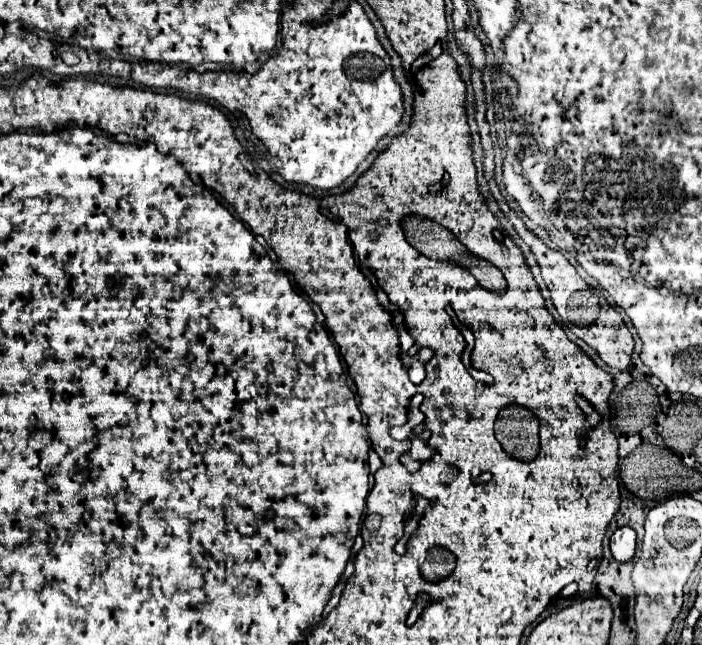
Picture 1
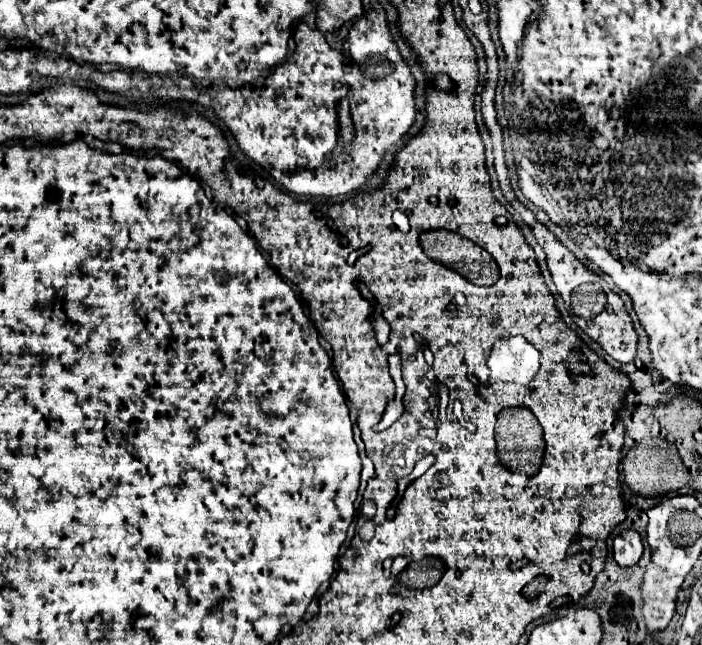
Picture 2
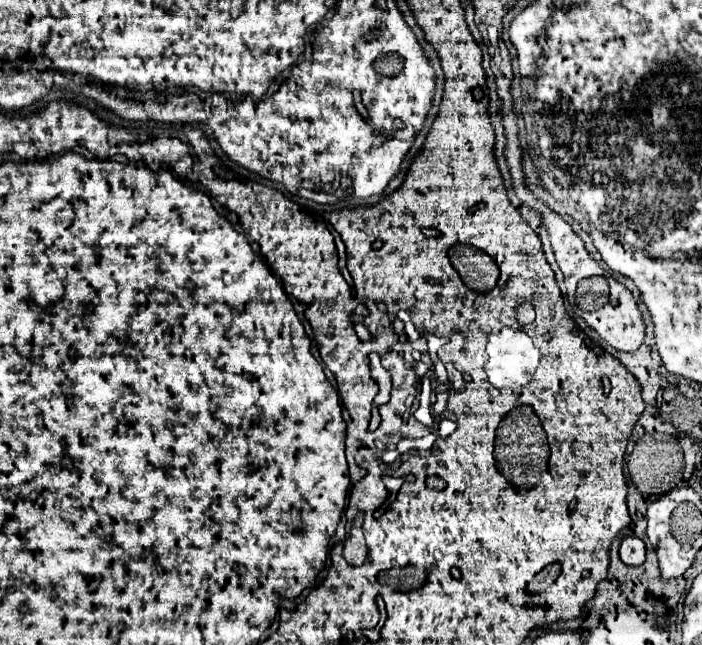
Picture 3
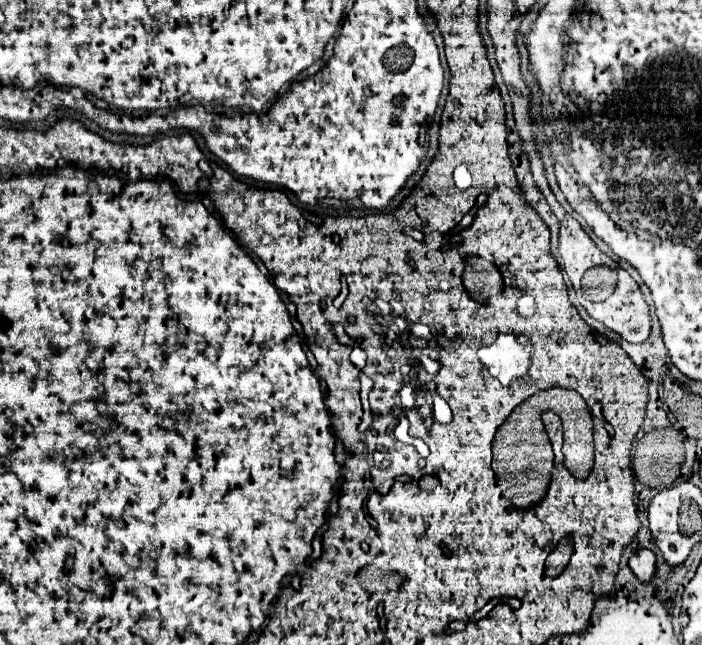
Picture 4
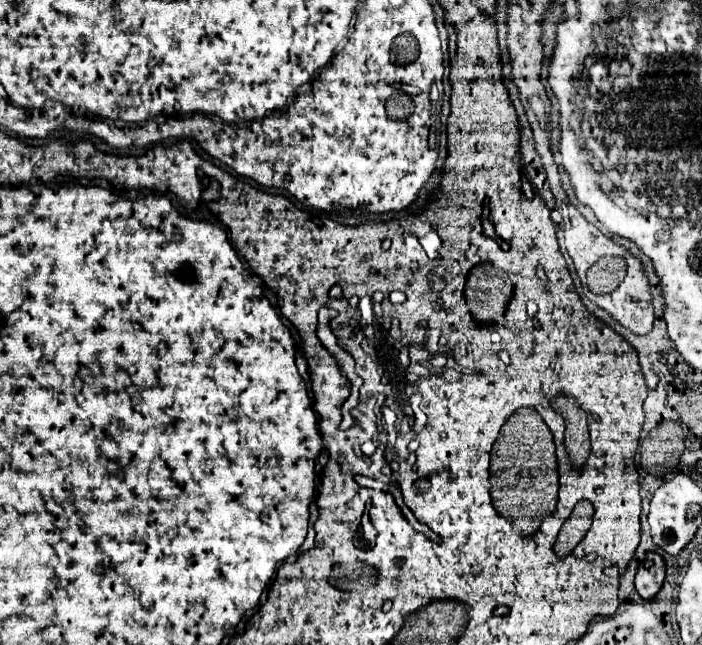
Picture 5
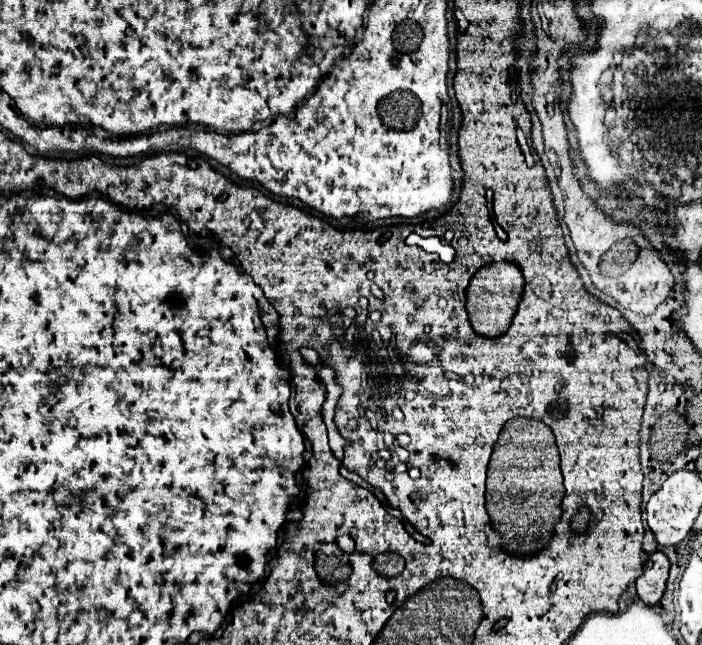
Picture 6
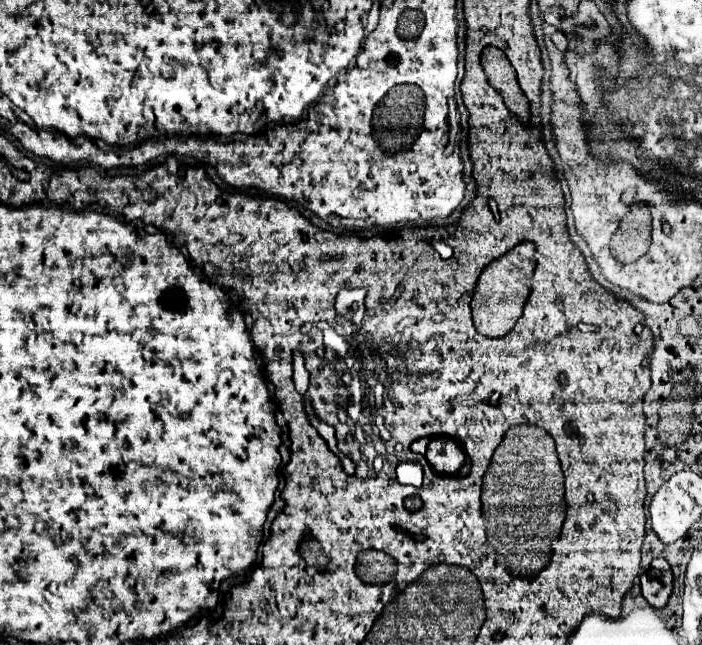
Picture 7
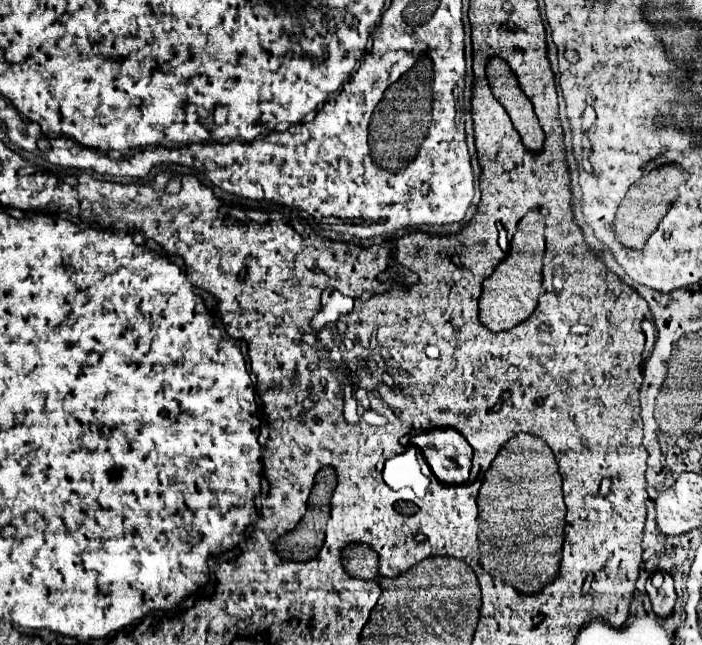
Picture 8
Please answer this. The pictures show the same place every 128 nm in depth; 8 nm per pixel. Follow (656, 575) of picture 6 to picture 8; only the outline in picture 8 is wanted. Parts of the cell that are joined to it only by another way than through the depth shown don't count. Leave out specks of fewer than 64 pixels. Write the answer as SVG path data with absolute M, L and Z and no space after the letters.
M664 572L664 584L662 588L654 588L650 582L646 582L646 594L650 596L652 608L658 616L666 618L672 614L674 602L676 602L676 592L674 592L674 580L670 574Z

